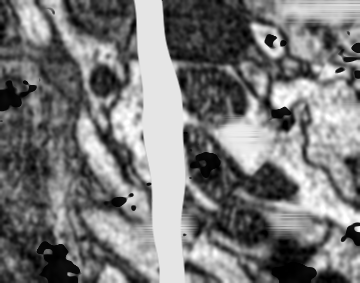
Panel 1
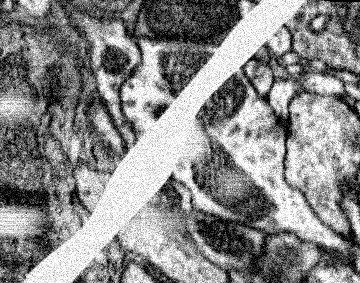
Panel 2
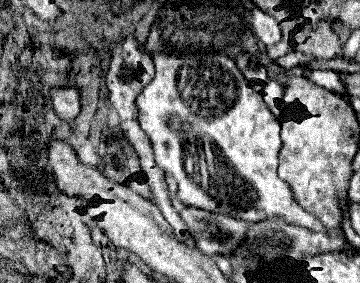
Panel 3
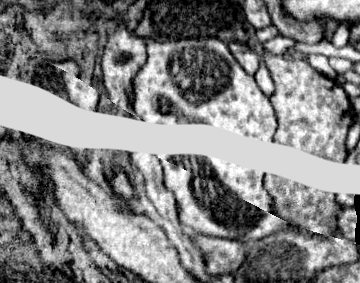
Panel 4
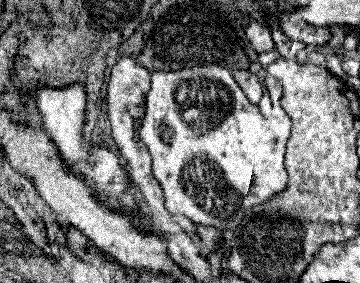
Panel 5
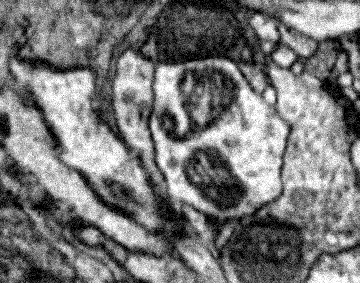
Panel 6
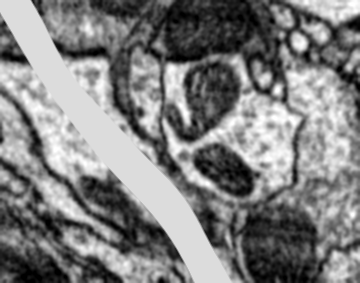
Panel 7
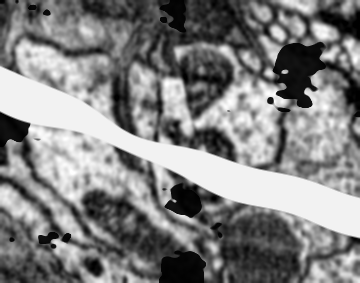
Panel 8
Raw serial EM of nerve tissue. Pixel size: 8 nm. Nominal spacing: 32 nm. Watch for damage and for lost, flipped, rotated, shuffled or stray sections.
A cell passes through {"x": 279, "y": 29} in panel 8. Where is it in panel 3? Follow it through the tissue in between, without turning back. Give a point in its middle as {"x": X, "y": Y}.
{"x": 289, "y": 62}

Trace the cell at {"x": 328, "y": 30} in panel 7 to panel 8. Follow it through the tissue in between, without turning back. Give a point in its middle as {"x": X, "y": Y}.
{"x": 298, "y": 27}

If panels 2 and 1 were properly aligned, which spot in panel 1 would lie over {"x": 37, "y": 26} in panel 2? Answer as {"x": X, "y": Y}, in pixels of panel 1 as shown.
{"x": 36, "y": 48}

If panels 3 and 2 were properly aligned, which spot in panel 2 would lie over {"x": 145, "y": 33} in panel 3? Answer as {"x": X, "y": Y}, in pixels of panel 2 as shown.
{"x": 132, "y": 22}

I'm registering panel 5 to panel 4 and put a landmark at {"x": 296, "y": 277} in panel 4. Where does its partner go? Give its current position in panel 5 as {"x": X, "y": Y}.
{"x": 291, "y": 251}

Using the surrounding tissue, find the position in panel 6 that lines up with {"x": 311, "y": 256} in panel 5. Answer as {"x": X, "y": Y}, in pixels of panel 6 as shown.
{"x": 307, "y": 267}

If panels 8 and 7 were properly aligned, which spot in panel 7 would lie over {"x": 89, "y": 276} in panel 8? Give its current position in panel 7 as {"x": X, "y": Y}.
{"x": 84, "y": 251}

